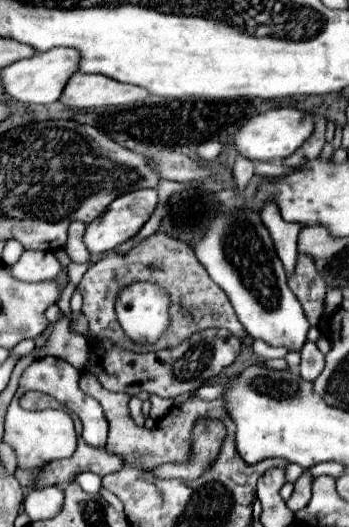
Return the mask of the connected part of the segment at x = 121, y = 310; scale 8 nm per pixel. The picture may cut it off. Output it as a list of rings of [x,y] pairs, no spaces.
[[[143,281],[131,283],[123,287],[115,299],[117,321],[121,323],[121,329],[133,343],[153,345],[169,329],[169,323],[171,323],[171,317],[169,317],[171,303],[169,301],[171,301],[169,293],[155,283],[143,283]]]

